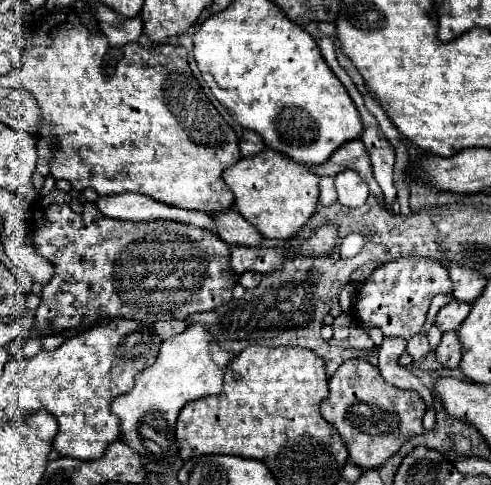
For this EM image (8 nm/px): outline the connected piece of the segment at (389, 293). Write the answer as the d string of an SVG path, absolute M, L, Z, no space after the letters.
M400 257L394 263L386 263L374 269L366 283L360 285L354 313L366 331L378 327L384 337L410 339L420 333L430 301L438 293L452 293L448 269L442 263L420 257Z

